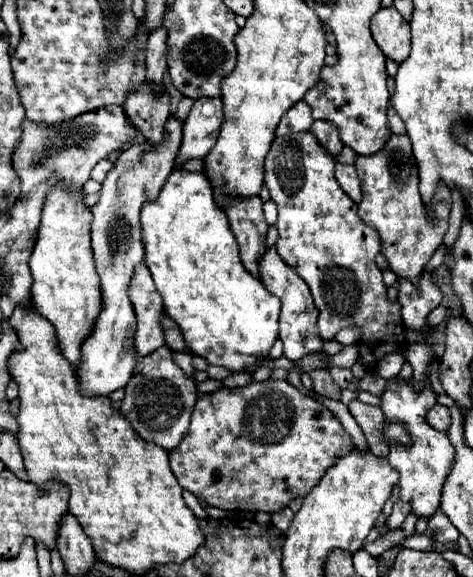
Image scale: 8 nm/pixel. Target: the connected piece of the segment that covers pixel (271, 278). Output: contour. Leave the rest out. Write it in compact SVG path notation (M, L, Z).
M268 248L264 258L260 260L260 274L262 274L262 282L266 288L270 288L270 292L274 296L280 298L282 302L282 312L280 312L280 340L284 342L284 356L288 360L300 360L304 354L310 352L320 352L322 350L322 338L318 334L318 310L312 302L308 284L290 268L286 266L278 252L274 248Z

